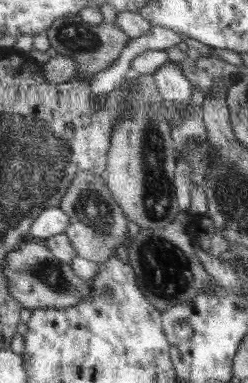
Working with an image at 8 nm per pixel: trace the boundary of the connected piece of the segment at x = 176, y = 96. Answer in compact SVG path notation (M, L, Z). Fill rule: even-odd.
M168 60L152 74L152 77L163 101L167 103L189 101L193 86L174 61Z

